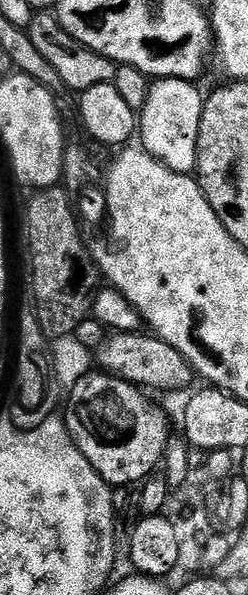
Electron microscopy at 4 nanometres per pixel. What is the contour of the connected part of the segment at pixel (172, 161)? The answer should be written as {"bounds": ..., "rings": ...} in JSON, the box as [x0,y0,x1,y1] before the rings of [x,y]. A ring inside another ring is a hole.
{"bounds":[139,79,205,175],"rings":[[[155,79],[149,84],[149,92],[147,93],[147,101],[149,107],[181,107],[185,109],[181,115],[181,119],[187,121],[185,129],[181,129],[181,125],[175,125],[171,121],[171,115],[175,113],[165,113],[165,109],[157,111],[155,115],[139,115],[139,123],[147,123],[147,129],[139,129],[139,143],[149,154],[154,155],[163,165],[167,165],[175,173],[183,173],[184,175],[196,172],[197,170],[197,142],[199,141],[199,121],[201,114],[205,108],[203,95],[197,92],[196,82],[188,79]],[[171,89],[175,89],[175,95],[171,93]]]}

